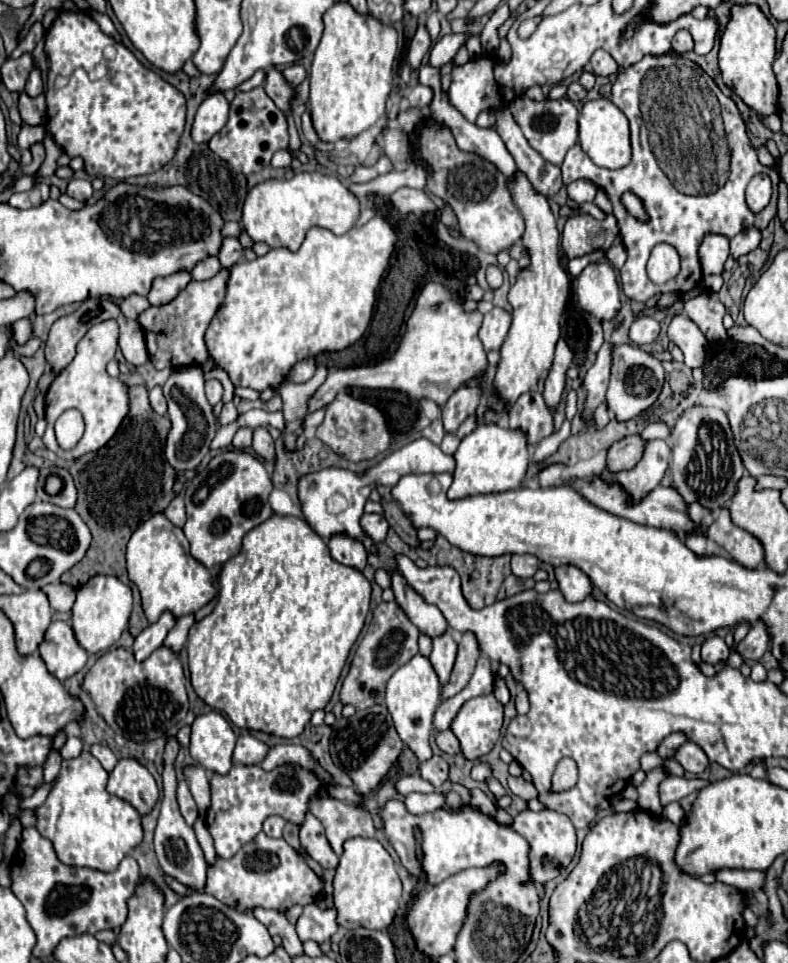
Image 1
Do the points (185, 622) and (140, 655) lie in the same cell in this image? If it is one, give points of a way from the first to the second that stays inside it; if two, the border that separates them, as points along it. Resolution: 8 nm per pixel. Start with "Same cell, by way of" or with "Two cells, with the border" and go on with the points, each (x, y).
Two cells, with the border (163, 646), (165, 637), (167, 637), (169, 631), (172, 631), (172, 628), (175, 626), (176, 620)

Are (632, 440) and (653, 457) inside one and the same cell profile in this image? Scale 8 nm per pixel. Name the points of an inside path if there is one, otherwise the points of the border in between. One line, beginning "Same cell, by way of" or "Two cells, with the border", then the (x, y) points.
Two cells, with the border (623, 471), (633, 468), (639, 463), (643, 458), (647, 441)

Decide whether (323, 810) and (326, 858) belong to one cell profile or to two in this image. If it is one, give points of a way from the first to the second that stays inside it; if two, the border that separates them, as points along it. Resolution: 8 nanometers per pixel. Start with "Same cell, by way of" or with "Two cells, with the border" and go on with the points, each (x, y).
Two cells, with the border (310, 812), (321, 821), (330, 846), (340, 856)

